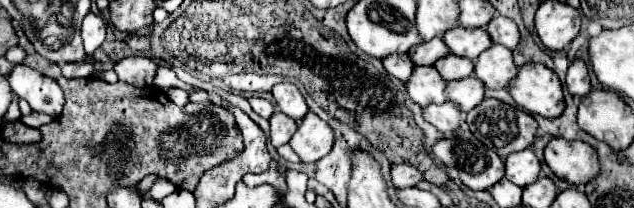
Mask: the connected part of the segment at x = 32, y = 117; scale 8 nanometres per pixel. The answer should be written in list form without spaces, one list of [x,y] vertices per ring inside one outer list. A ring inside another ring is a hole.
[[[31,111],[29,115],[21,117],[21,121],[23,121],[27,127],[41,127],[41,125],[45,125],[45,123],[51,123],[53,117],[45,115],[45,113],[39,113],[39,111]]]

